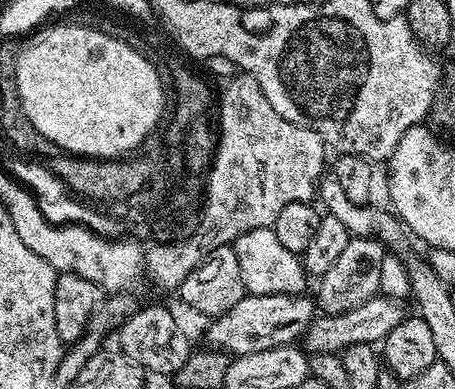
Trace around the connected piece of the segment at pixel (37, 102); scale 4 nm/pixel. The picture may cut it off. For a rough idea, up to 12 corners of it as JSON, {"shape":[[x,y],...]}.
{"shape":[[115,34],[18,53],[29,122],[67,154],[130,148],[159,83]]}

